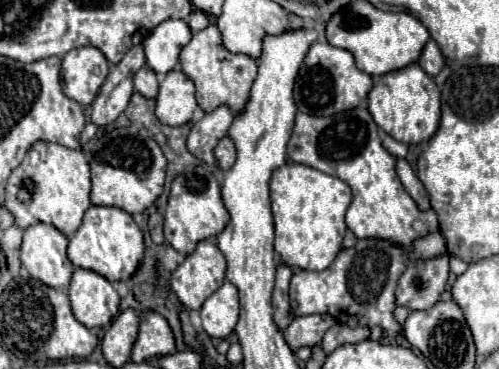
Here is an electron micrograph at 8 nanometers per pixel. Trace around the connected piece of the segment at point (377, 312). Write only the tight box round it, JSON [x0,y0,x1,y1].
[290,233,447,345]

